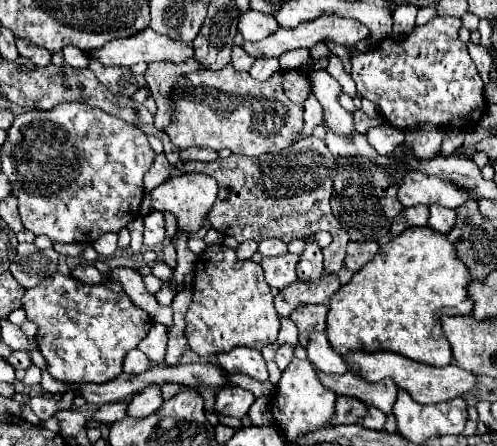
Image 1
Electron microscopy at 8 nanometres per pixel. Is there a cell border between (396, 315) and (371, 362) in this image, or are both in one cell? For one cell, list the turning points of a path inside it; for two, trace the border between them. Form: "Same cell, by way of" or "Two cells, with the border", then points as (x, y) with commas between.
Two cells, with the border (345, 358), (357, 352), (377, 353), (378, 351), (393, 351), (394, 353), (404, 355), (405, 358), (412, 359), (412, 361), (431, 366)

